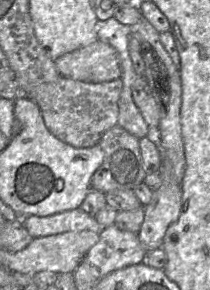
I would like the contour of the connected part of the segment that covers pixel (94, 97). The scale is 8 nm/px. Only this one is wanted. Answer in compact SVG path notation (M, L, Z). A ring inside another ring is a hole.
M60 76L56 81L31 87L25 96L37 104L47 129L56 138L76 148L89 148L97 145L104 133L117 125L122 88L120 78L89 83Z

